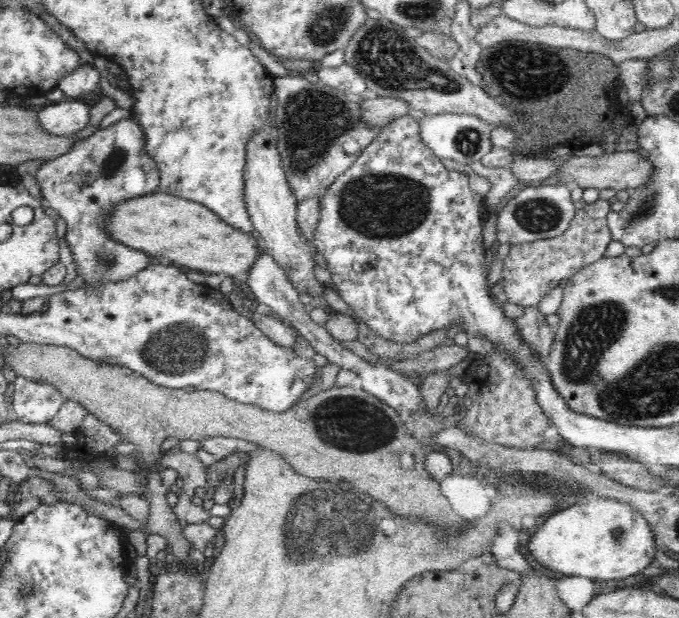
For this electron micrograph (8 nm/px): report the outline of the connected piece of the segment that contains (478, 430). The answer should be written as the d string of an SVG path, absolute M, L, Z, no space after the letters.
M500 345L494 348L494 352L487 355L476 354L475 365L466 372L464 381L469 390L458 400L455 412L464 418L456 423L456 428L507 447L534 449L543 442L548 428L538 391L528 377L528 369L522 367L508 349Z

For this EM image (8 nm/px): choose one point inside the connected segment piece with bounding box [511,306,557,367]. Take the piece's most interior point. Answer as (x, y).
(536, 333)

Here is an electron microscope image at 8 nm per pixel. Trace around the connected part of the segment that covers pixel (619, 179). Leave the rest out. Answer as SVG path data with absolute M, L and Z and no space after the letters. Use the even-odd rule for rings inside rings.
M612 152L603 153L602 156L575 156L571 155L570 160L566 160L558 172L556 178L563 185L581 187L582 189L615 189L615 190L634 190L640 188L649 174L652 172L652 165L648 158L643 158L639 152Z

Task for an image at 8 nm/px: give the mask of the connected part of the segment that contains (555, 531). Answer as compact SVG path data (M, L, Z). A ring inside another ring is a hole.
M596 496L585 503L573 502L548 517L530 537L528 550L540 564L563 576L614 582L646 570L658 554L654 542L654 531L638 509L612 497Z

